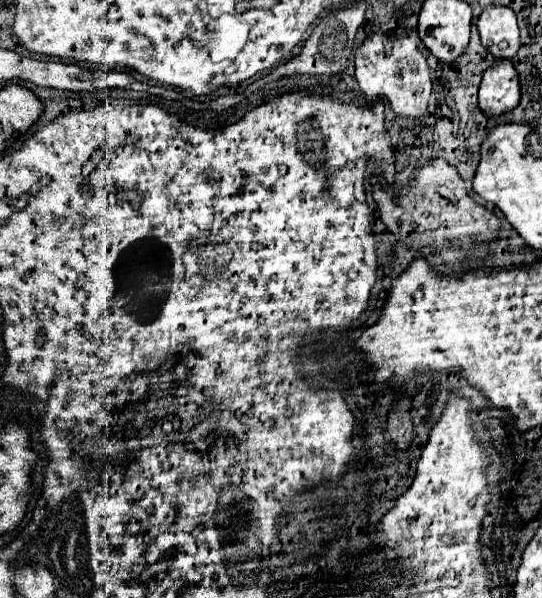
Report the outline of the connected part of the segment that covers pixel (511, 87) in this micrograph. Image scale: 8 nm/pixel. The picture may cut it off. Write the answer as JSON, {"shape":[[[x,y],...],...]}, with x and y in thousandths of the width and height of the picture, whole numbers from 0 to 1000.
{"shape":[[[917,100],[895,117],[884,144],[884,181],[895,191],[917,194],[946,184],[958,174],[958,161],[958,120],[943,100]]]}

